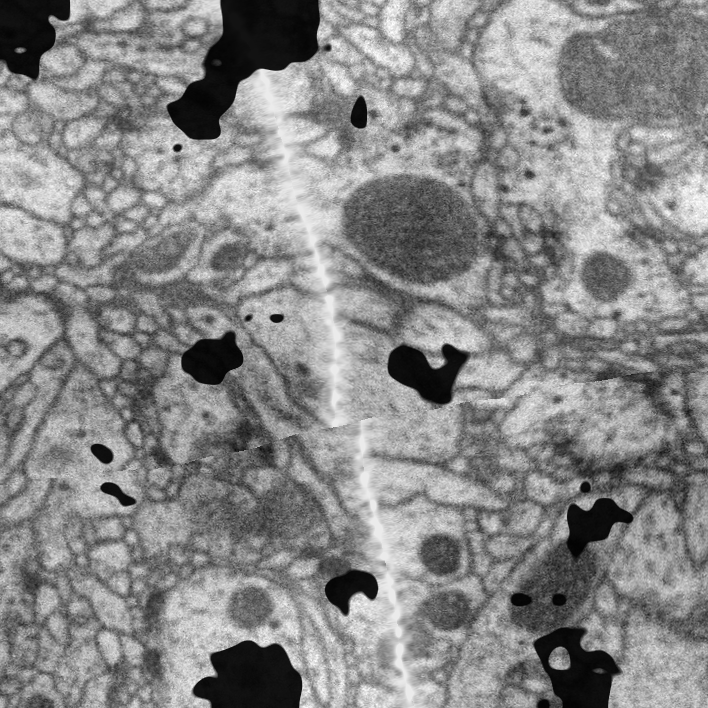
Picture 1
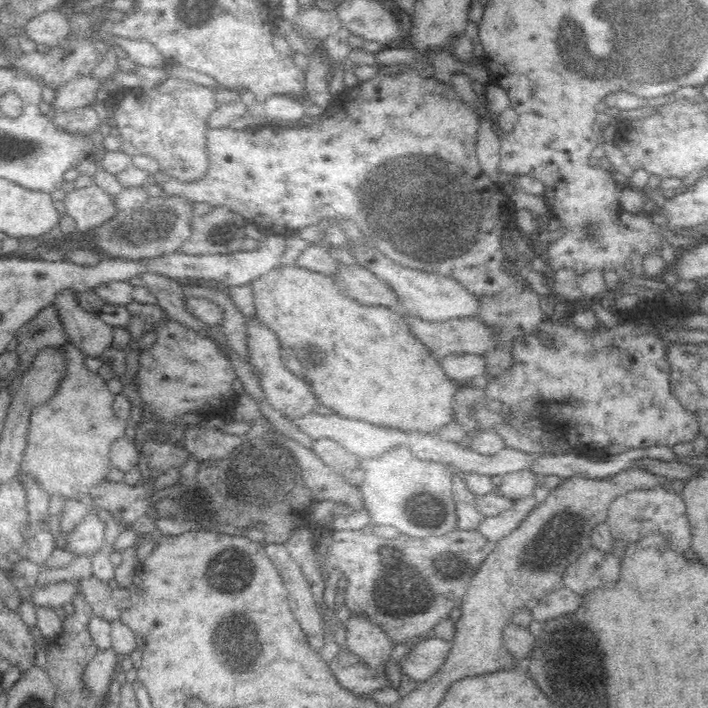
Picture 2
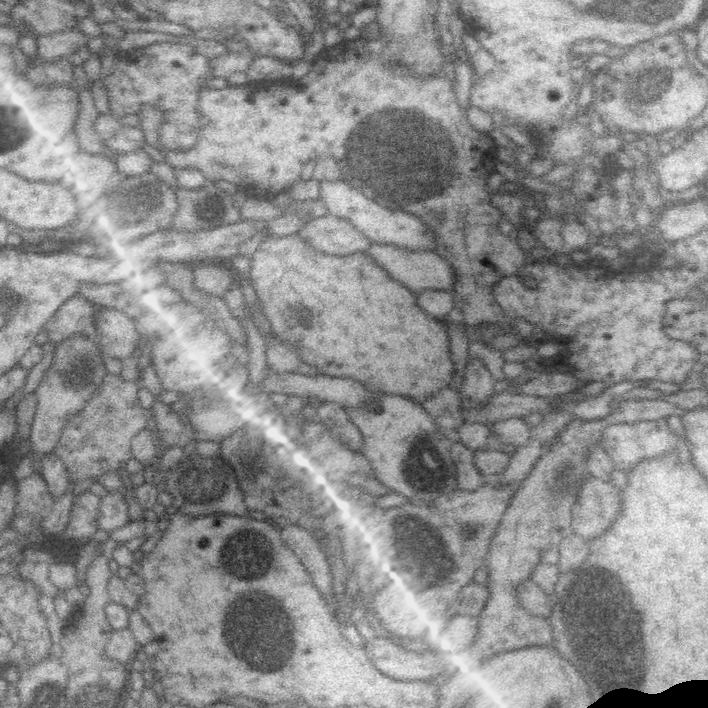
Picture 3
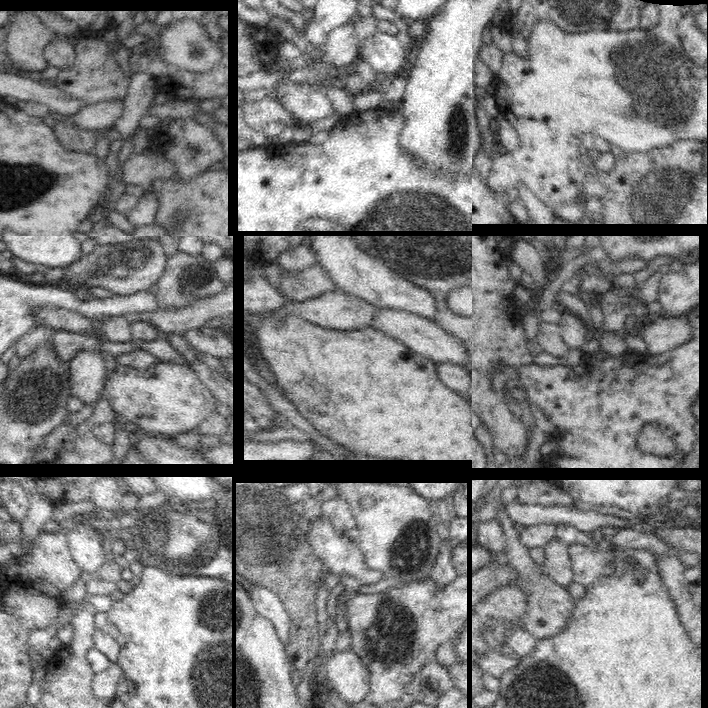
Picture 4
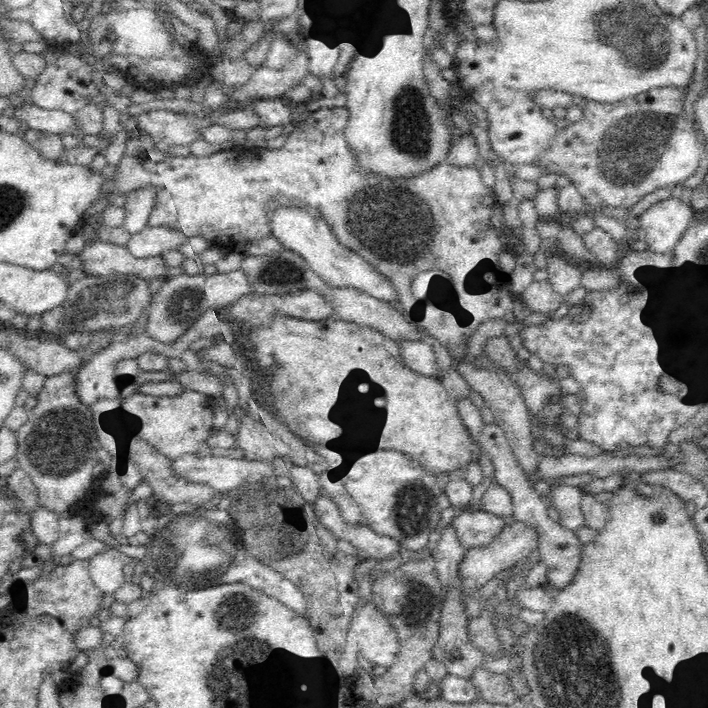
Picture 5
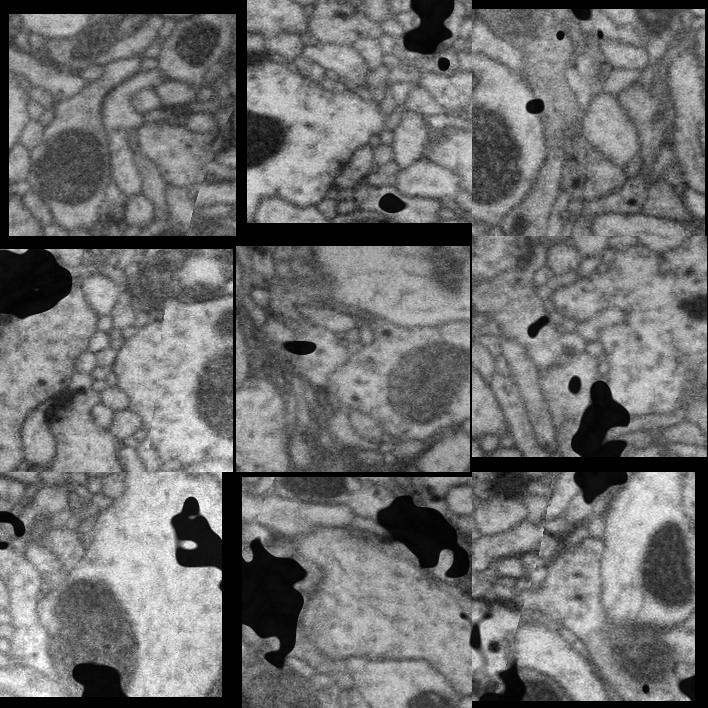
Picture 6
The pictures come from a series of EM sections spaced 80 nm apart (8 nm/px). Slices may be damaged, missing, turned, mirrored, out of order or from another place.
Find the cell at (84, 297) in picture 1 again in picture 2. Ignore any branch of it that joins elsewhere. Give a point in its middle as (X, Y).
(91, 336)

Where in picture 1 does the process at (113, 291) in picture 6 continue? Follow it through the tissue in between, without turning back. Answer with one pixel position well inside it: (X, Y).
(104, 560)

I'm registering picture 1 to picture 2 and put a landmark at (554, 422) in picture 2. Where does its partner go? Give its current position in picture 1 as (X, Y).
(570, 440)

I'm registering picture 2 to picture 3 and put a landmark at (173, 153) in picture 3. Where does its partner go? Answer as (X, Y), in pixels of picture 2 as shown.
(183, 187)

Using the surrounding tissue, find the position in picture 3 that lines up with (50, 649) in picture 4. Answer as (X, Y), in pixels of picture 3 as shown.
(72, 607)

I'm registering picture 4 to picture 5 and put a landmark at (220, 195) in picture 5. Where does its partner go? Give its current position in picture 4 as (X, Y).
(246, 201)

